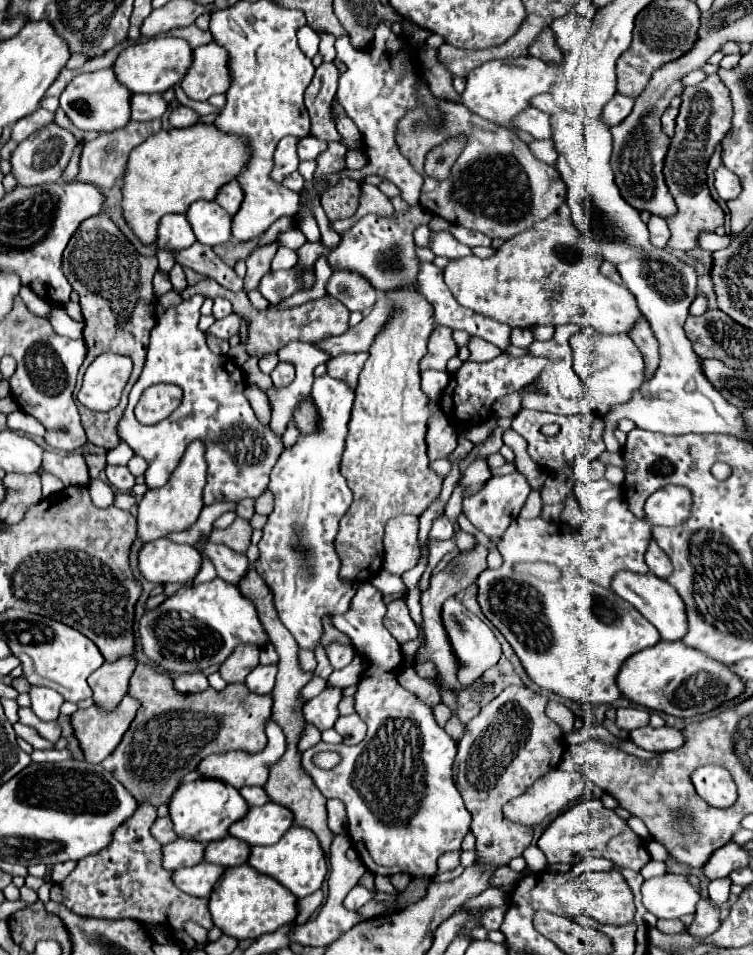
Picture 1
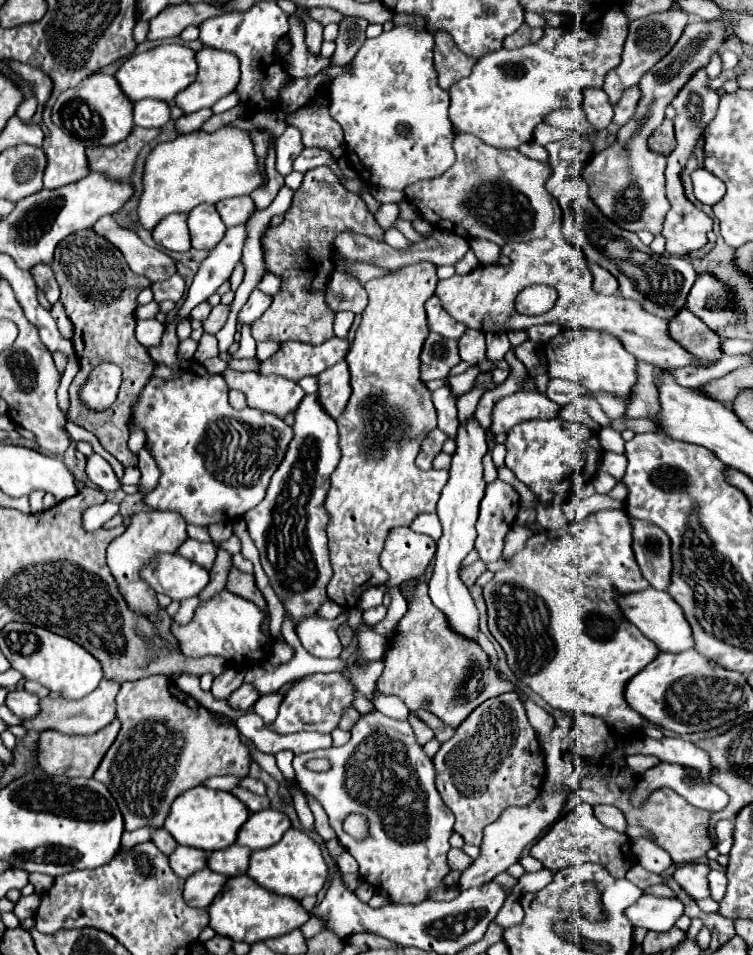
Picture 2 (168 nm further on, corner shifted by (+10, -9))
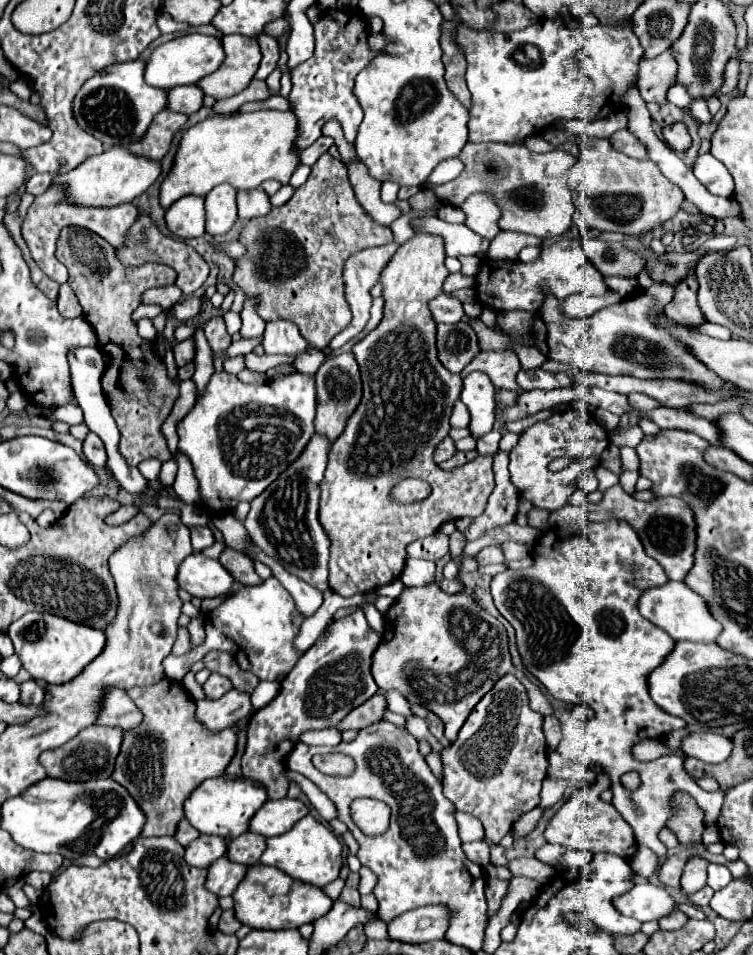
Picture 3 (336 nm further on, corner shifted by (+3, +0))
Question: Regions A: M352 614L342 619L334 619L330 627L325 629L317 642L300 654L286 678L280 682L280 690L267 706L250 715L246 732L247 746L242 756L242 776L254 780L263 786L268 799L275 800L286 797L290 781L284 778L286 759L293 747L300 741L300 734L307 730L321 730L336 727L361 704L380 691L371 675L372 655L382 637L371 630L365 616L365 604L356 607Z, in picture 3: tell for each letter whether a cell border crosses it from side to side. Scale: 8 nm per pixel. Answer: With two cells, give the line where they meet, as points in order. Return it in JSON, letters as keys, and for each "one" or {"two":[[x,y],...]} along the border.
{"A":"one"}

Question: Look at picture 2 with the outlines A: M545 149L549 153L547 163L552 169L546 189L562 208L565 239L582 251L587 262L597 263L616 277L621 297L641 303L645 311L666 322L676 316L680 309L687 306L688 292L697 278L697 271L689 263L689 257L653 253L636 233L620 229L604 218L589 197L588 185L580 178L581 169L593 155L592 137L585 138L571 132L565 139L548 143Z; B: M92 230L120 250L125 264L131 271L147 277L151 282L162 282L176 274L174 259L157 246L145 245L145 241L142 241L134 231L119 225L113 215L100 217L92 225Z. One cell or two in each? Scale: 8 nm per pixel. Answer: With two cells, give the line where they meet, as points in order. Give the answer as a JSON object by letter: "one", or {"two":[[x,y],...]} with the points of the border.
{"A":"one","B":"one"}

